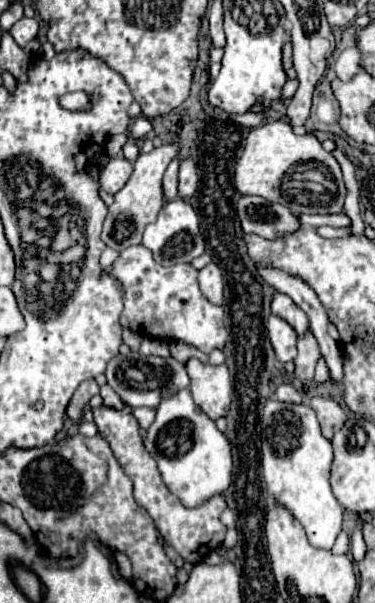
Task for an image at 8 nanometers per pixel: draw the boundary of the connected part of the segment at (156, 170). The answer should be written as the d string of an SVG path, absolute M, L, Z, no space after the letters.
M163 144L159 148L153 148L149 154L139 154L135 162L135 170L129 178L129 182L115 194L115 202L109 206L107 220L103 224L101 240L115 250L125 250L133 244L141 244L143 228L155 220L159 210L163 208L163 172L167 170L167 164L179 154L179 144Z

